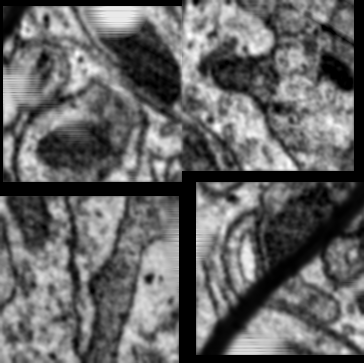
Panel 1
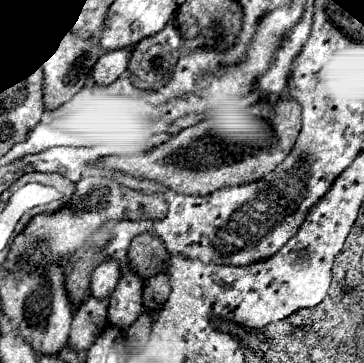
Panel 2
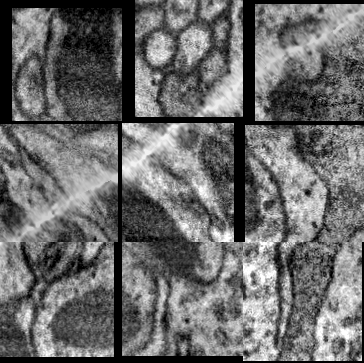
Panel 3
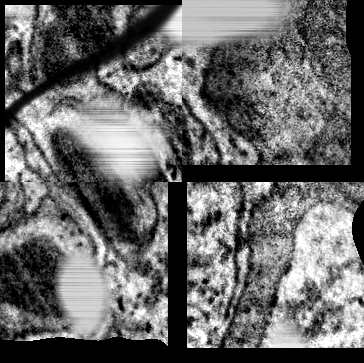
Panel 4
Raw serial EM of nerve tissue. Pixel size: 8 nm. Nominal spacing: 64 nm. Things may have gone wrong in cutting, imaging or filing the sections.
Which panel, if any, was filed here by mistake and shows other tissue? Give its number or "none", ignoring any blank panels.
none

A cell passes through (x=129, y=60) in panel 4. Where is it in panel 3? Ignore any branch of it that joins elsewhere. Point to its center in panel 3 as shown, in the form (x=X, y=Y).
(x=178, y=96)

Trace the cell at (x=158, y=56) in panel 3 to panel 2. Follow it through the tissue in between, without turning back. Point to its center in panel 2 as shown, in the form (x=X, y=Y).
(x=106, y=277)

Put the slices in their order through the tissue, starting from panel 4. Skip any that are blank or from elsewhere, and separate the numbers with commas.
4, 3, 1, 2

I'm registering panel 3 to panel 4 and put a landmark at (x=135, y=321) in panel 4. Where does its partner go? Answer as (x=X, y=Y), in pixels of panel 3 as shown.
(x=205, y=347)

